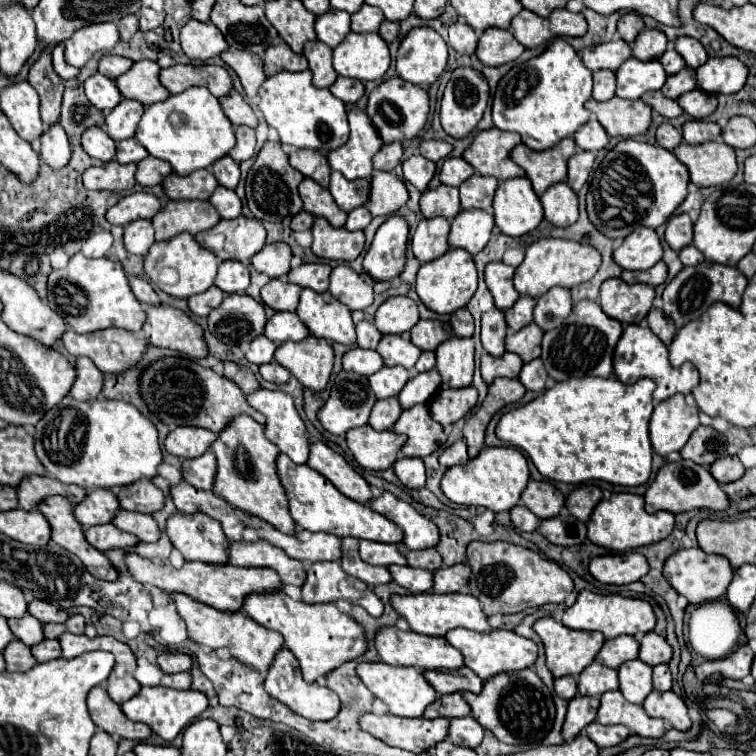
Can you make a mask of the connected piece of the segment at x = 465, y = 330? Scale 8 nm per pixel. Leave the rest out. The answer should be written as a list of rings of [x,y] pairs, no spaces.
[[[458,309],[456,313],[452,313],[450,325],[452,325],[452,333],[456,337],[472,337],[472,333],[474,333],[474,319],[468,309]]]

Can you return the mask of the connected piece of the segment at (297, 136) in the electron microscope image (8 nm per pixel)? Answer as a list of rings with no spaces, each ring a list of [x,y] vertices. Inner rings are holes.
[[[280,71],[268,77],[258,89],[258,107],[270,127],[280,135],[282,143],[294,147],[306,147],[316,151],[332,151],[348,141],[348,119],[344,103],[330,93],[330,89],[318,89],[312,85],[312,71]]]

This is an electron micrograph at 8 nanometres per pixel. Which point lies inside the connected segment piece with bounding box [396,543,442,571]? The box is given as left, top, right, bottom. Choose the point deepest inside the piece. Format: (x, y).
(429, 559)

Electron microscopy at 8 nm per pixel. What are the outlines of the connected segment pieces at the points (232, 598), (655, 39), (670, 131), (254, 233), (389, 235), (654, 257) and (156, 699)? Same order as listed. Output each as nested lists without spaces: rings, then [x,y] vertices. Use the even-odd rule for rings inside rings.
[[[126,551],[124,563],[132,575],[132,579],[140,583],[150,583],[168,593],[186,593],[200,603],[216,607],[220,611],[238,611],[242,601],[252,591],[274,591],[282,589],[282,583],[276,571],[268,567],[234,567],[234,565],[214,565],[214,563],[200,563],[200,561],[184,561],[180,569],[172,567],[170,563],[154,563],[138,553]]]
[[[644,29],[632,43],[632,55],[640,61],[654,61],[666,51],[668,39],[658,29]]]
[[[662,123],[656,131],[656,143],[668,151],[676,149],[682,143],[682,133],[674,129],[670,123]]]
[[[242,215],[238,219],[232,219],[232,225],[230,221],[220,219],[216,227],[206,233],[198,233],[196,239],[200,241],[200,245],[204,245],[204,237],[212,235],[224,235],[224,247],[214,251],[214,255],[222,261],[236,259],[242,263],[250,263],[250,259],[266,245],[264,225],[258,219],[248,219]]]
[[[392,215],[386,219],[364,257],[364,273],[374,281],[390,281],[398,277],[406,267],[406,243],[408,223],[404,217]]]
[[[638,227],[614,251],[614,261],[622,269],[644,271],[662,259],[662,245],[654,229]]]
[[[176,673],[176,675],[162,675],[158,687],[142,687],[138,695],[122,703],[122,711],[132,721],[146,723],[154,733],[158,733],[164,741],[172,741],[194,717],[198,717],[208,707],[208,697],[202,691],[190,689],[190,673]],[[164,685],[164,687],[160,687]],[[170,687],[170,689],[166,689]],[[188,689],[188,691],[176,691]]]

